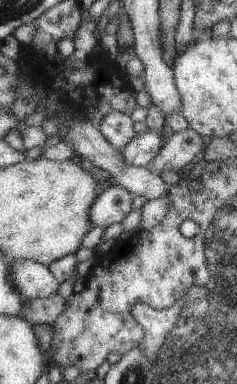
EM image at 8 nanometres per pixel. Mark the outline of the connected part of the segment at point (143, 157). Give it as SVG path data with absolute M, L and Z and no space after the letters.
M146 128L134 134L134 137L120 150L124 163L133 166L146 166L162 147L167 132L158 133Z

